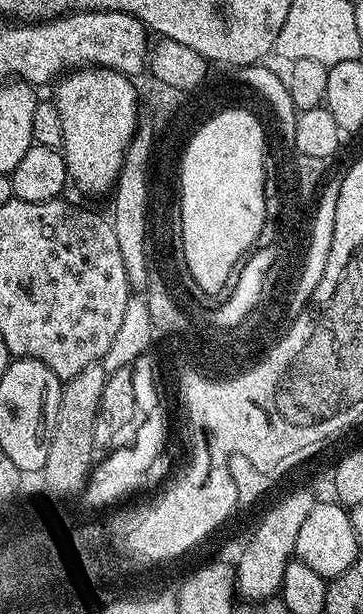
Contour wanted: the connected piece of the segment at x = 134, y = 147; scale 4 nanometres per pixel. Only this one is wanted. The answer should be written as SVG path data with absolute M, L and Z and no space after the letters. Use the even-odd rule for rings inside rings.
M140 124L135 130L135 138L127 149L127 159L123 163L123 170L119 173L119 180L113 190L115 197L115 217L110 218L111 226L117 231L117 244L121 247L121 259L125 259L125 271L129 275L132 290L139 291L146 286L149 274L149 261L143 258L143 213L144 192L149 188L147 173L143 168L151 161L151 131L152 126Z

